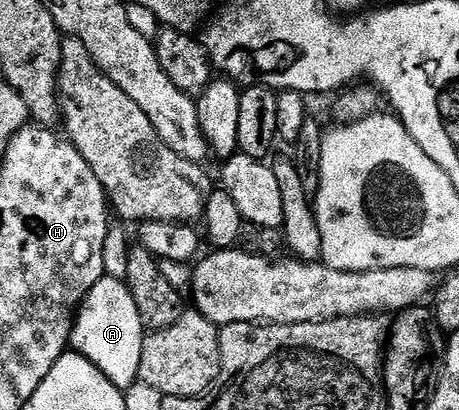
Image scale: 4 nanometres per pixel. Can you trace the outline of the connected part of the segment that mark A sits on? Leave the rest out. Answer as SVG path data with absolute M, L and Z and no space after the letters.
M104 276L100 282L93 284L76 313L70 345L74 353L84 354L118 390L125 392L134 382L140 381L144 337L145 327L126 281Z

